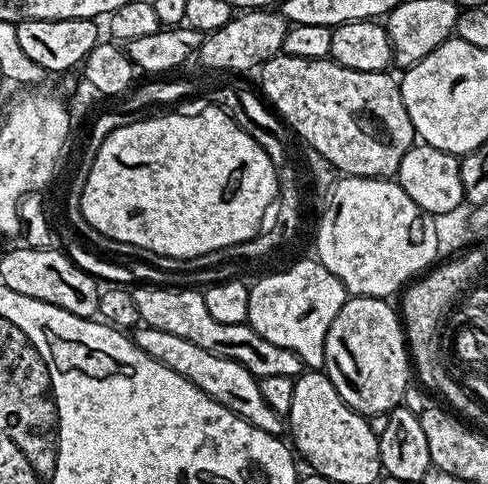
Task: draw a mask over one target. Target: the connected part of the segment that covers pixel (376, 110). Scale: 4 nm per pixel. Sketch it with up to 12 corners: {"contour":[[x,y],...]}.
{"contour":[[278,53],[266,97],[346,176],[415,145],[398,80]]}

